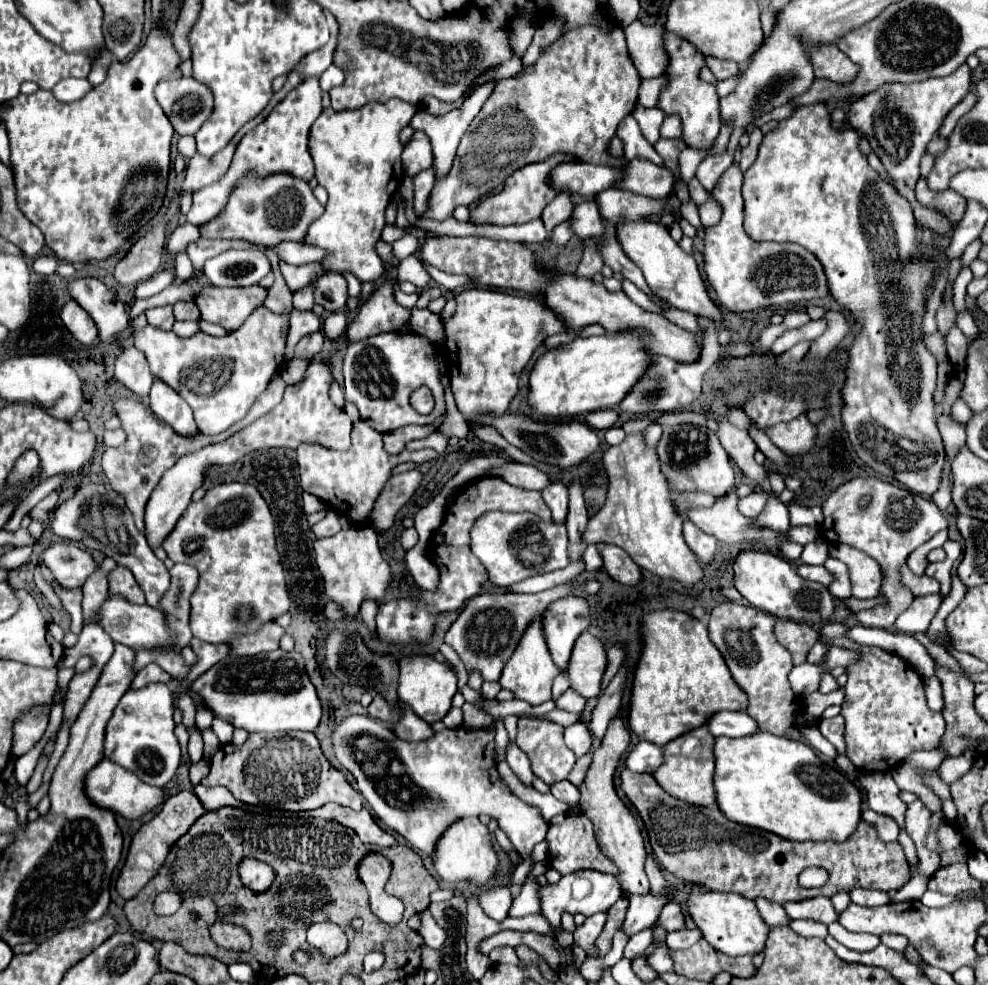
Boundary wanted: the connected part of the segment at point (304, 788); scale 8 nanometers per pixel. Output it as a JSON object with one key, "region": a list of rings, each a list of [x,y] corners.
{"region":[[[291,731],[291,733],[249,733],[247,741],[239,747],[235,745],[221,745],[219,751],[211,759],[211,771],[201,781],[201,785],[223,785],[227,787],[235,799],[249,803],[249,805],[275,805],[283,811],[311,811],[323,807],[325,803],[339,803],[359,811],[363,807],[363,797],[357,793],[345,779],[341,771],[337,771],[323,755],[319,739],[307,731]]]}

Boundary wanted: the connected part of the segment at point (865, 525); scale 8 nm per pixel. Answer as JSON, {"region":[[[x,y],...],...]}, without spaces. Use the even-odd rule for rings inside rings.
{"region":[[[857,477],[837,491],[833,491],[827,501],[821,505],[823,509],[823,523],[833,523],[833,531],[837,535],[837,543],[861,549],[869,557],[873,557],[883,571],[883,583],[879,597],[885,601],[875,605],[873,609],[857,611],[857,621],[863,627],[879,627],[891,629],[895,619],[911,605],[915,599],[913,593],[903,585],[901,565],[907,563],[909,553],[913,553],[923,541],[931,539],[937,531],[947,527],[947,519],[937,509],[937,505],[925,497],[919,497],[907,489],[895,487],[889,481],[879,477]],[[869,495],[869,505],[861,507],[861,497]]]}

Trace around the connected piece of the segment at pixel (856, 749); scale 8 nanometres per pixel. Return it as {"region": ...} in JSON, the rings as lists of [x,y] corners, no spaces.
{"region":[[[829,623],[821,631],[831,645],[857,649],[863,653],[863,657],[847,669],[849,681],[845,685],[845,701],[841,705],[841,715],[845,719],[847,757],[861,771],[885,773],[913,751],[935,749],[945,733],[945,721],[941,713],[935,713],[927,707],[923,679],[907,661],[881,647],[863,647],[851,643],[843,637],[847,629],[847,625]]]}

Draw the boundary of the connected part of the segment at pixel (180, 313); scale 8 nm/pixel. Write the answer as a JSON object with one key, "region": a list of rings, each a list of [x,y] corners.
{"region":[[[179,301],[173,305],[173,314],[177,321],[198,321],[200,312],[194,301]]]}

